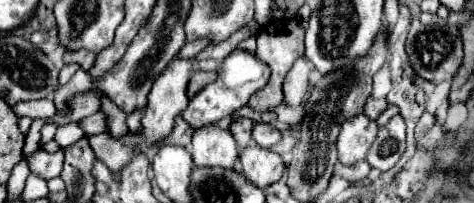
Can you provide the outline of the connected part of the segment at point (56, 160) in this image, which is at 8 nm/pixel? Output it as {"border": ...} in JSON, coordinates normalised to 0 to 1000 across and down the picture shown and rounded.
{"border":[[[131,724],[118,754],[97,754],[93,734],[84,734],[63,773],[63,842],[101,892],[101,882],[127,862],[131,803],[135,803],[135,734]]]}

